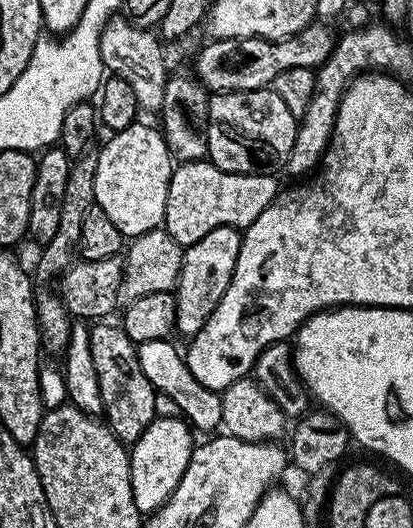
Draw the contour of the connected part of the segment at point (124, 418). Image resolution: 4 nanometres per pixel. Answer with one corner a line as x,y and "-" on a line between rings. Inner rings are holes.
108,323
93,324
90,335
90,355
94,355
94,371
98,371
98,387
102,387
103,416
119,441
135,443
157,417
154,407
157,392
150,379
142,375
142,367
138,367
137,342
131,341
119,324
104,324

